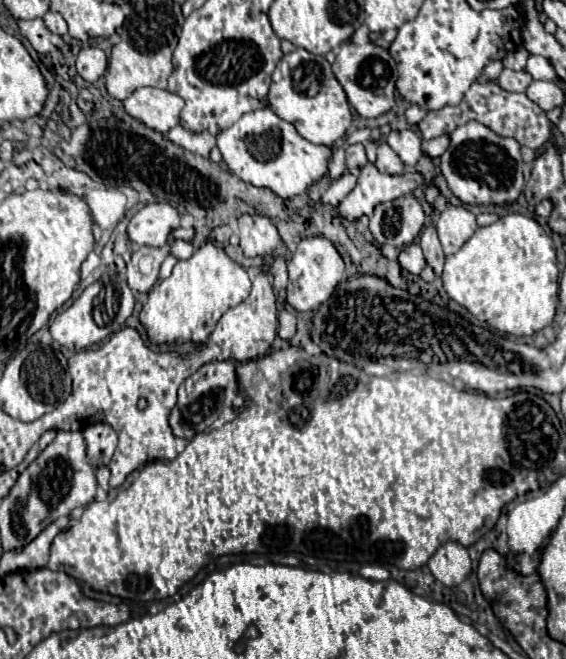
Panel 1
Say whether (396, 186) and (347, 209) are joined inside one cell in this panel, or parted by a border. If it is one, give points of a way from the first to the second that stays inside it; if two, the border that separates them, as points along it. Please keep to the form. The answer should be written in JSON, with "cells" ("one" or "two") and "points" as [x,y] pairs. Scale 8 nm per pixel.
{"cells":"one","points":[[371,198]]}

